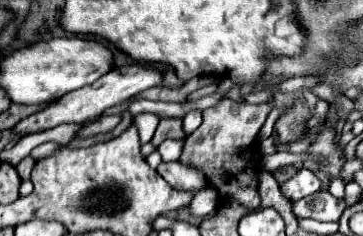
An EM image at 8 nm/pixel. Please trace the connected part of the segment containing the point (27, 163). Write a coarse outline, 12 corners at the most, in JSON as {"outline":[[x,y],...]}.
{"outline":[[27,156],[16,166],[22,180],[30,179],[36,161]]}

